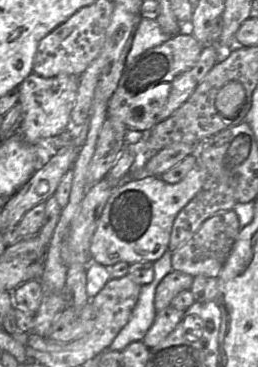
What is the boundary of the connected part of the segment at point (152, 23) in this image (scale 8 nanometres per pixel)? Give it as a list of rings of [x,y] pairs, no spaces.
[[[142,18],[136,28],[130,50],[126,56],[126,66],[147,50],[161,45],[171,38],[172,36],[162,31],[156,20]]]

